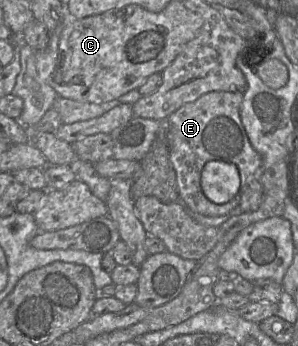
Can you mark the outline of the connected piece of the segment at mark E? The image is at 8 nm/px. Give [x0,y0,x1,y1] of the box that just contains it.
[168,91,262,217]

